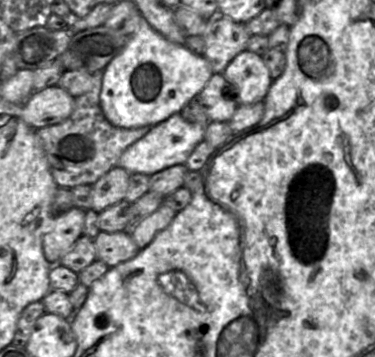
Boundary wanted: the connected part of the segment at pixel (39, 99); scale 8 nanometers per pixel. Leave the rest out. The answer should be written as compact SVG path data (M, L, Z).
M59 86L34 91L22 104L24 121L34 129L66 120L75 106L75 98Z

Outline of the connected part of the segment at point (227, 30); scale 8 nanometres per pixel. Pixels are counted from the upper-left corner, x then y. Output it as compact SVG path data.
M215 16L207 20L201 36L205 42L204 57L210 62L214 73L223 73L233 58L247 49L251 34L245 23Z

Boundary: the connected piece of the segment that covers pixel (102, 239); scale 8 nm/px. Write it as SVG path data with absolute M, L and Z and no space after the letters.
M99 231L93 239L96 256L109 267L134 258L140 251L139 246L130 235L130 231Z

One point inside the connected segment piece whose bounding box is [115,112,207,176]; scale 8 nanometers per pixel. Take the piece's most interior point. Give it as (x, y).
(170, 142)

